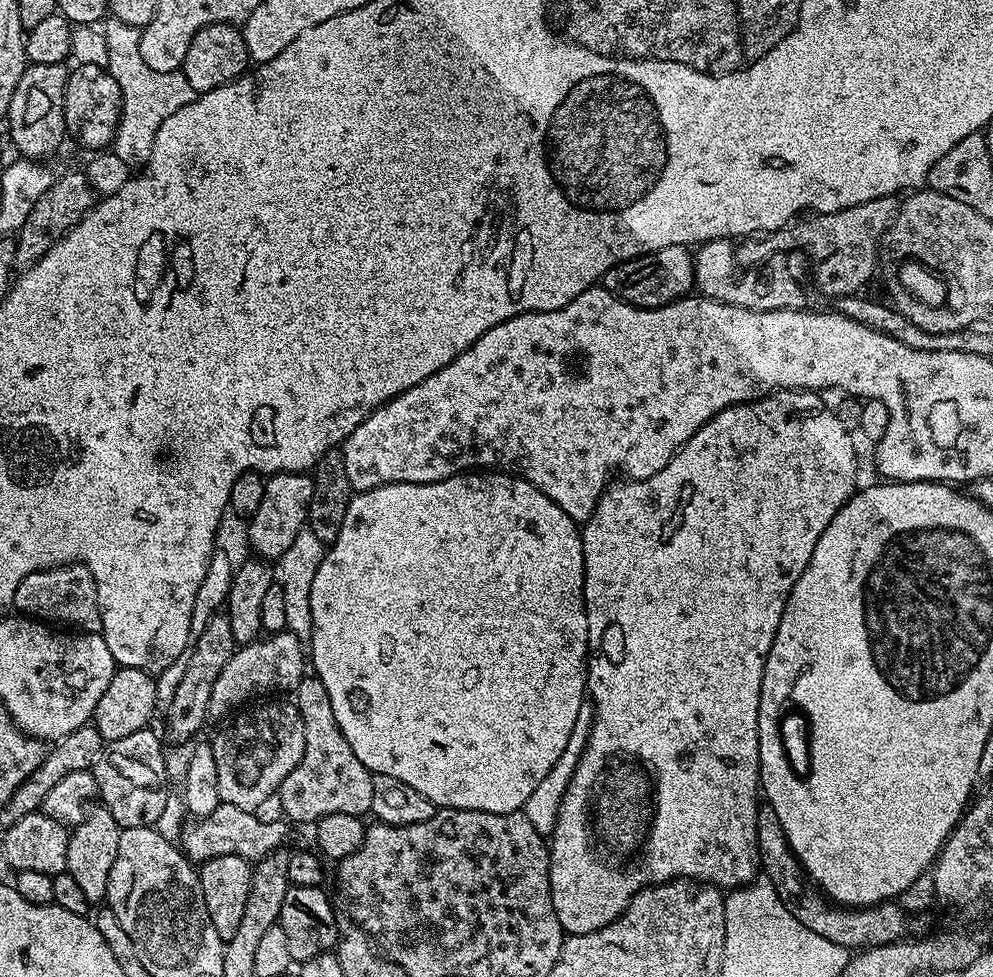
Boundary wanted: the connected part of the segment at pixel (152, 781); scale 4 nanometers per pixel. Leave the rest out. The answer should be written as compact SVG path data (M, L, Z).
M149 726L134 730L134 734L126 734L126 738L111 741L90 769L96 780L99 803L114 814L114 822L118 822L121 830L155 826L158 818L162 818L162 810L166 810L166 802L170 798L170 784L164 770L166 748L160 745L154 729Z

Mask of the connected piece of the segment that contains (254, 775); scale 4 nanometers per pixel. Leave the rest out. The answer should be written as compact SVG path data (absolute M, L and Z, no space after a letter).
M268 702L257 703L252 706L257 708L249 707L244 710L249 712L241 711L233 715L227 721L229 724L210 740L214 750L214 767L218 769L218 794L221 801L247 812L254 812L267 797L279 793L280 783L286 774L290 774L290 770L302 762L306 746L302 714L298 714L295 703L264 703Z

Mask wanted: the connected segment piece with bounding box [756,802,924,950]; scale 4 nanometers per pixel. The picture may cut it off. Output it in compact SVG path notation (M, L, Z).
M767 802L758 807L756 837L760 854L759 871L778 892L778 897L786 908L803 926L814 930L814 933L849 950L867 950L882 944L895 944L913 934L923 933L920 931L924 928L924 916L908 912L899 902L873 904L870 908L846 908L829 902L823 891L808 879L808 873L800 864L800 859L792 852L786 830L782 830L782 822L778 822L778 814L774 814L774 806Z

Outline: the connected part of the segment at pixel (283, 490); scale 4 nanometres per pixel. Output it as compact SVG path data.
M278 472L264 481L262 503L247 521L248 540L257 557L265 562L279 561L294 543L298 532L306 527L310 502L314 498L314 479L308 472Z

